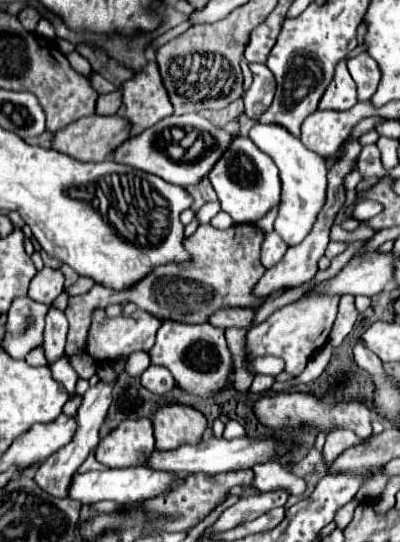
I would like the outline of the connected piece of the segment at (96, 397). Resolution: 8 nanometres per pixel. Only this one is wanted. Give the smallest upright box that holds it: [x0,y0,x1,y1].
[33,381,113,499]

